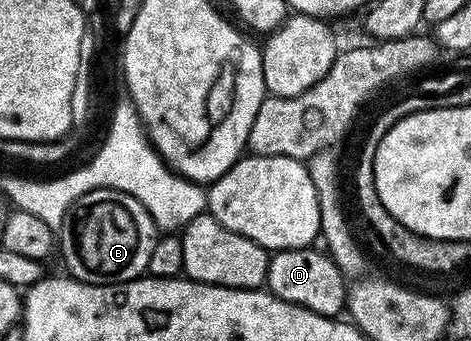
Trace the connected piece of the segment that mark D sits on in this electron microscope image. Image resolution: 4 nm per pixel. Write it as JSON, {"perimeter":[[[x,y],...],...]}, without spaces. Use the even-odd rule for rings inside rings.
{"perimeter":[[[315,246],[295,247],[275,252],[268,260],[267,290],[282,301],[310,309],[319,315],[339,316],[345,310],[348,298],[346,276],[331,255],[323,250],[316,251]]]}

